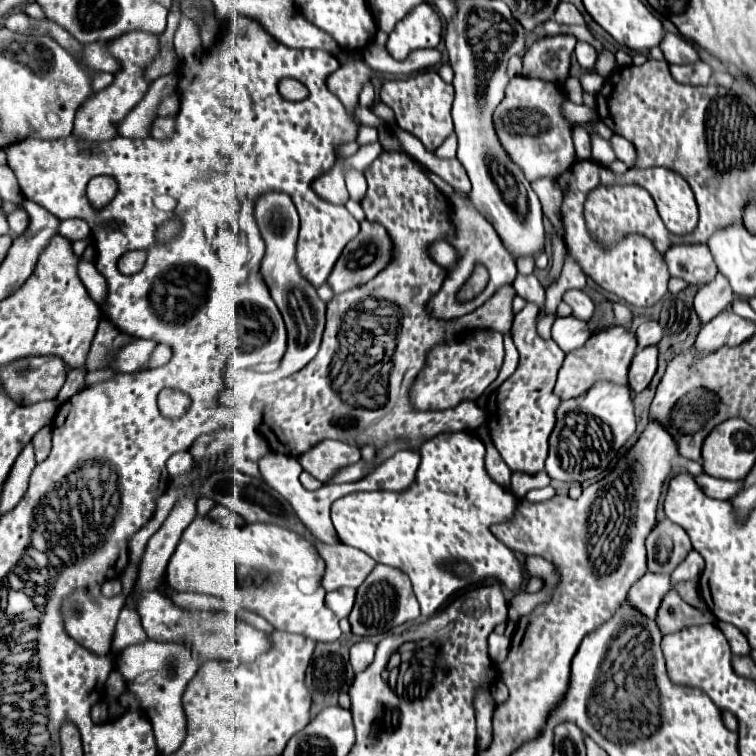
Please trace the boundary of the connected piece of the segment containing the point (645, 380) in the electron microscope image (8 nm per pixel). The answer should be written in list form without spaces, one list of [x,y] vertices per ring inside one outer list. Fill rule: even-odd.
[[[658,346],[640,350],[630,364],[630,374],[628,374],[630,388],[634,392],[642,392],[654,378],[656,368],[658,368]]]

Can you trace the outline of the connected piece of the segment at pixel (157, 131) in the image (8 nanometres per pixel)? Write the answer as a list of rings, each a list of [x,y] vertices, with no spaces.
[[[176,114],[166,116],[166,118],[156,118],[152,122],[152,136],[156,140],[164,140],[170,138],[174,134],[174,122],[176,122]]]

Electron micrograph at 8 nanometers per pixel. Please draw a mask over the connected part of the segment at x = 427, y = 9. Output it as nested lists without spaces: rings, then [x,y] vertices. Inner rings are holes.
[[[416,6],[392,30],[392,56],[406,60],[418,48],[436,48],[442,36],[442,20],[432,6]]]

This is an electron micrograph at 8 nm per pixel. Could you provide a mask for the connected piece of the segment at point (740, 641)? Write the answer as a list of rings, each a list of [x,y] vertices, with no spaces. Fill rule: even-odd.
[[[718,622],[718,628],[724,632],[724,636],[728,638],[730,642],[730,648],[732,648],[732,654],[736,656],[750,656],[750,644],[746,640],[746,636],[732,624],[726,624],[726,622]]]

